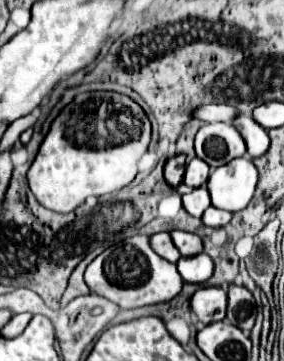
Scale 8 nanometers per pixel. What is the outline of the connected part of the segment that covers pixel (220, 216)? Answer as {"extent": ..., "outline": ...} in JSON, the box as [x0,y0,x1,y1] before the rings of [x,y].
{"extent":[203,206,231,228],"outline":[[[209,206],[205,210],[205,214],[203,214],[203,224],[205,226],[211,226],[211,228],[221,228],[221,226],[229,224],[229,220],[231,220],[231,214],[229,212],[219,210],[219,208],[213,208],[213,206]]]}

